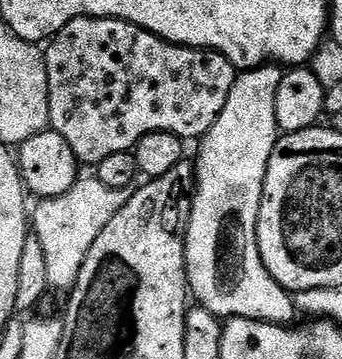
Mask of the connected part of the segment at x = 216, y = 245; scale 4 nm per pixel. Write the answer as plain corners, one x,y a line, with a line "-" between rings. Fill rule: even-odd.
265,62
235,75
230,85
228,102
197,145
196,187
194,198
190,201
184,239
188,288
201,307
219,318
244,316
249,320
269,320
272,324
290,326
295,323
296,317
293,295
274,281
258,249
258,215
266,171
272,150
280,140
274,91
276,86
280,86
282,74
283,69
277,63

